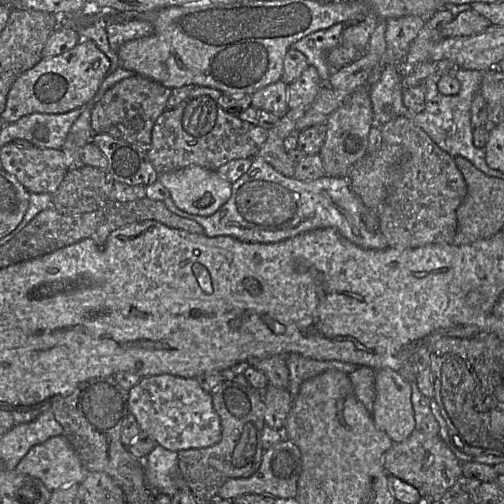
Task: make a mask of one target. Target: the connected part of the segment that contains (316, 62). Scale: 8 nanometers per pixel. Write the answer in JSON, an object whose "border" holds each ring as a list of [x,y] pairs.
{"border":[[[337,23],[327,29],[313,32],[291,45],[291,48],[303,53],[308,64],[314,66],[322,83],[327,83],[333,73],[327,63],[328,52],[340,45],[340,37],[344,29],[343,23]]]}

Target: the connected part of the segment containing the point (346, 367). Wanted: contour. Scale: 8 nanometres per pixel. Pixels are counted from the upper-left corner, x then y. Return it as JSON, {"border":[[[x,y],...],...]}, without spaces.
{"border":[[[289,353],[285,356],[289,369],[288,391],[293,397],[298,394],[301,385],[306,380],[326,371],[339,371],[350,374],[359,366],[341,361],[319,361],[303,357],[297,353]]]}

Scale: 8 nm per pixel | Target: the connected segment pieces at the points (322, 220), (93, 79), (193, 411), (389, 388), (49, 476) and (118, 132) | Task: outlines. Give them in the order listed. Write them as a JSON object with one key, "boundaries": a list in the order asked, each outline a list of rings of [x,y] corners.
{"boundaries":[[[[259,156],[253,157],[249,170],[232,184],[229,200],[211,216],[187,213],[179,209],[171,197],[163,203],[172,213],[196,221],[208,237],[230,236],[242,242],[269,244],[316,229],[334,228],[347,240],[363,249],[382,250],[388,247],[378,229],[372,231],[366,227],[363,220],[363,203],[352,191],[347,178],[323,176],[311,181],[297,180],[282,175]]],[[[82,40],[61,55],[42,59],[14,82],[1,118],[6,125],[33,113],[62,114],[83,107],[96,95],[110,66],[109,58],[90,40]]],[[[170,374],[142,377],[128,393],[128,410],[140,428],[163,448],[179,452],[206,448],[221,440],[220,417],[213,408],[212,396],[204,391],[195,378]]],[[[391,368],[376,371],[372,418],[393,443],[403,442],[417,429],[411,397],[411,384],[398,371]]],[[[64,435],[51,437],[32,447],[15,470],[39,479],[50,491],[80,484],[87,473]]],[[[133,75],[110,88],[91,112],[93,135],[108,134],[148,152],[152,145],[152,130],[158,117],[166,110],[172,89],[143,77]]]]}

